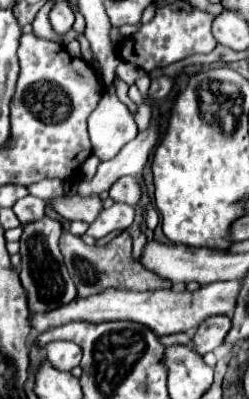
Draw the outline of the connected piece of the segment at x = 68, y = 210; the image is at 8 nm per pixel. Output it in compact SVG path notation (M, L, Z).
M53 197L53 199L47 199L47 205L61 217L61 219L67 219L67 221L87 221L87 219L95 219L99 217L99 213L103 211L103 203L99 197Z

